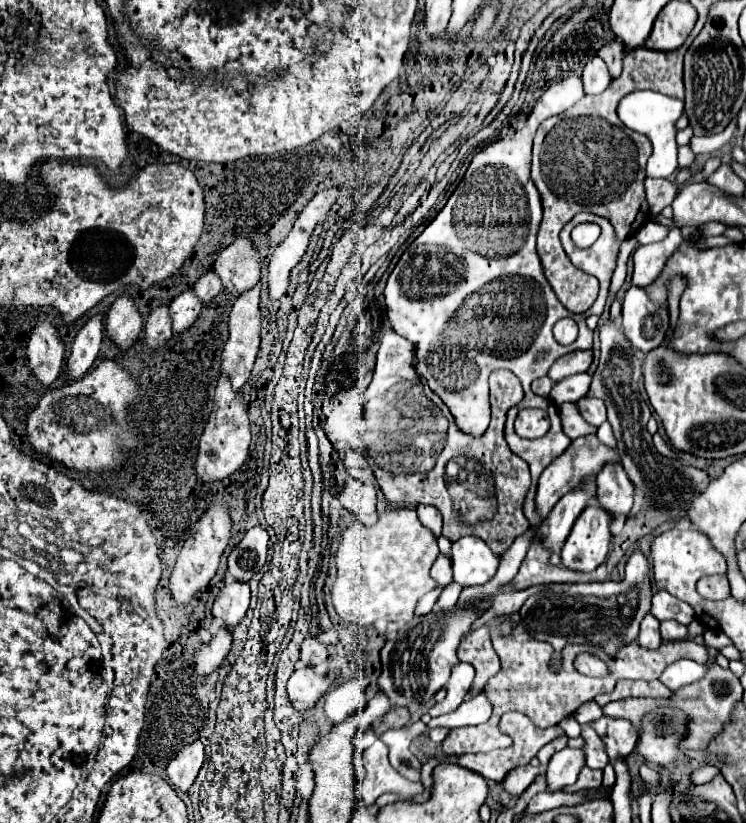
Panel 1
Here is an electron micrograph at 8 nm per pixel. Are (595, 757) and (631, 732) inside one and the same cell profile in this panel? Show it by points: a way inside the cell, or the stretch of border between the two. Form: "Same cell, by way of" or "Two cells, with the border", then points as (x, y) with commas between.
Two cells, with the border (589, 724), (603, 738), (611, 762)

